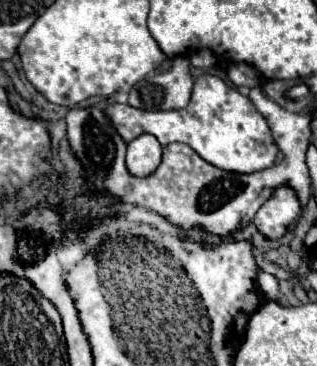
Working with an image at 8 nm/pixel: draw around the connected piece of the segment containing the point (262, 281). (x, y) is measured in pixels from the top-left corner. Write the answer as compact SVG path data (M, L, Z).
M260 272L260 274L258 274L258 286L260 286L260 290L262 290L270 300L274 300L274 298L278 296L278 292L280 292L278 278L272 276L272 274L266 274L266 272Z

